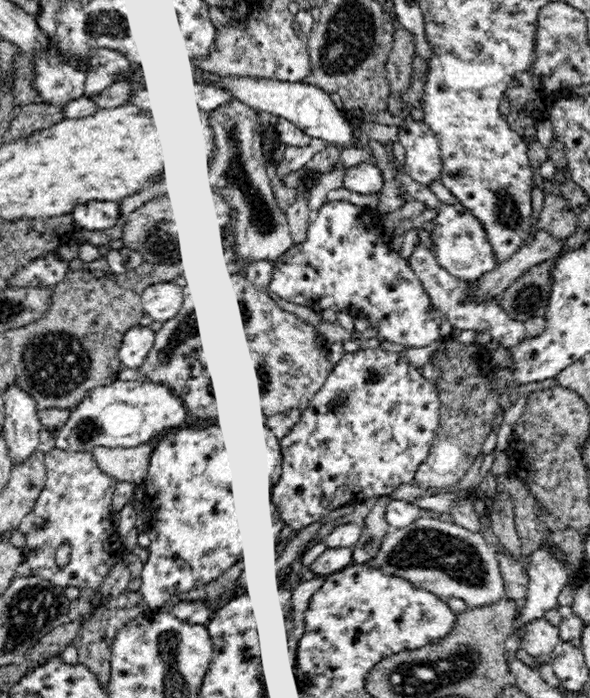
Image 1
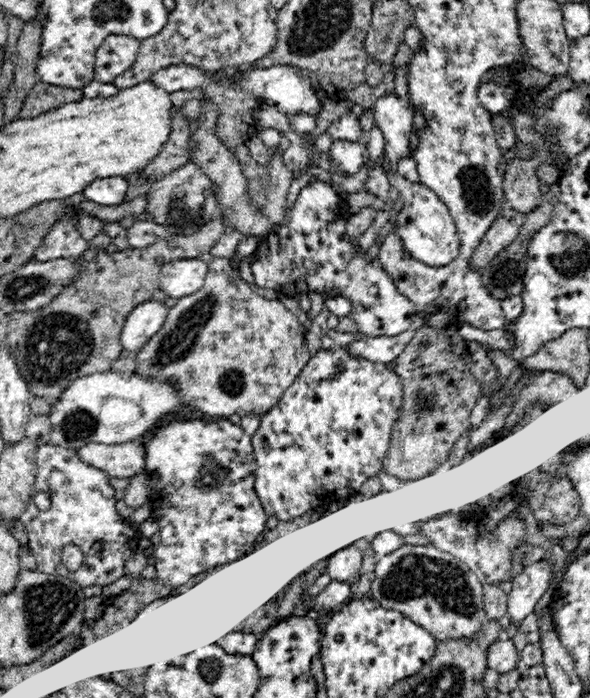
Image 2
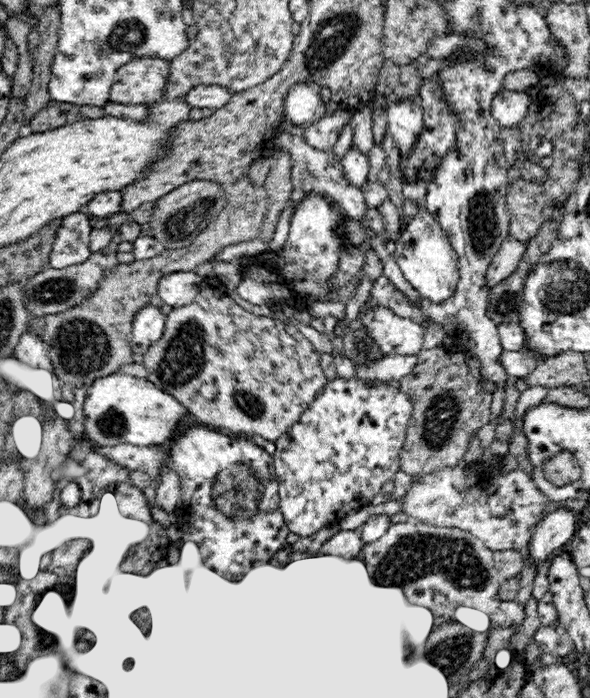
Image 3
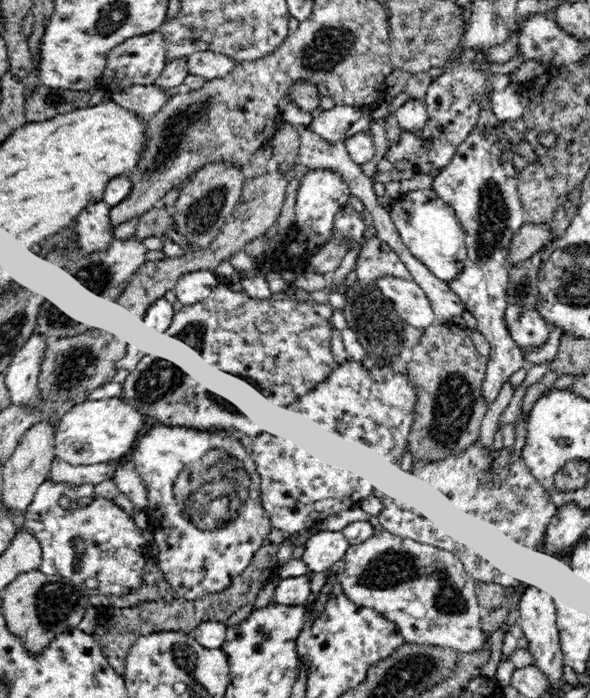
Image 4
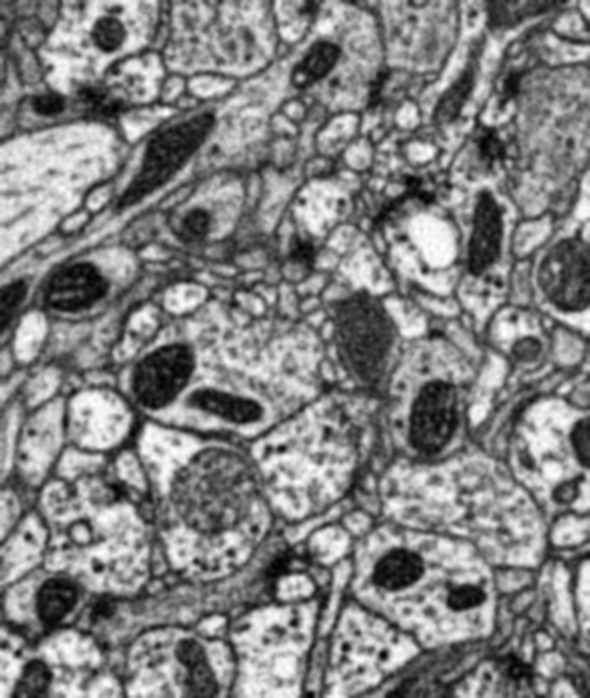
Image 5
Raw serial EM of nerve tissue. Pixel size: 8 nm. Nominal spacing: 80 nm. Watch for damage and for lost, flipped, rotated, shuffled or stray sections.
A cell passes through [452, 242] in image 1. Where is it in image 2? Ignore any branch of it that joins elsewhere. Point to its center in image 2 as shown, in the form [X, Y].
[426, 226]

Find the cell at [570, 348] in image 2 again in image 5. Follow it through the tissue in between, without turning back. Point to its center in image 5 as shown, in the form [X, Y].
[567, 349]

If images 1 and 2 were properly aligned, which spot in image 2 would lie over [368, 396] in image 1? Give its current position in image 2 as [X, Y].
[336, 387]

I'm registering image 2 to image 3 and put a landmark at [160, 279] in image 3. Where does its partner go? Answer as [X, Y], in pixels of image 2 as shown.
[167, 267]

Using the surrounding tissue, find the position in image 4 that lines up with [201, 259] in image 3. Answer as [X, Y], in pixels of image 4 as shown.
[219, 256]

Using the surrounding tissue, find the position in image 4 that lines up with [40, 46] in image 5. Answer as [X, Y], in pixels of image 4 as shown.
[38, 38]

